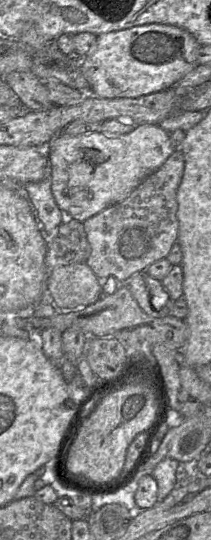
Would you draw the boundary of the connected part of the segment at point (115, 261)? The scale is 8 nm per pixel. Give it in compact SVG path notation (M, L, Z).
M175 149L167 160L148 175L122 201L114 203L83 221L91 252L86 264L95 275L102 279L114 277L119 282L127 282L134 274L146 270L153 262L165 258L178 237L177 189L184 171L185 159L180 149Z

